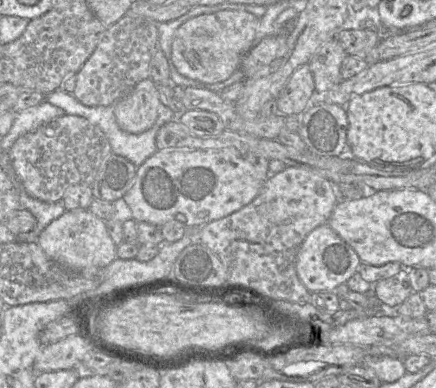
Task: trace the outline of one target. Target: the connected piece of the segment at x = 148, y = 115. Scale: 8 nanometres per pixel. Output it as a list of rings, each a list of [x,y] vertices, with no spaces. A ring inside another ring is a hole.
[[[149,78],[144,79],[114,104],[117,124],[127,133],[143,133],[157,121],[160,105],[158,85]]]

